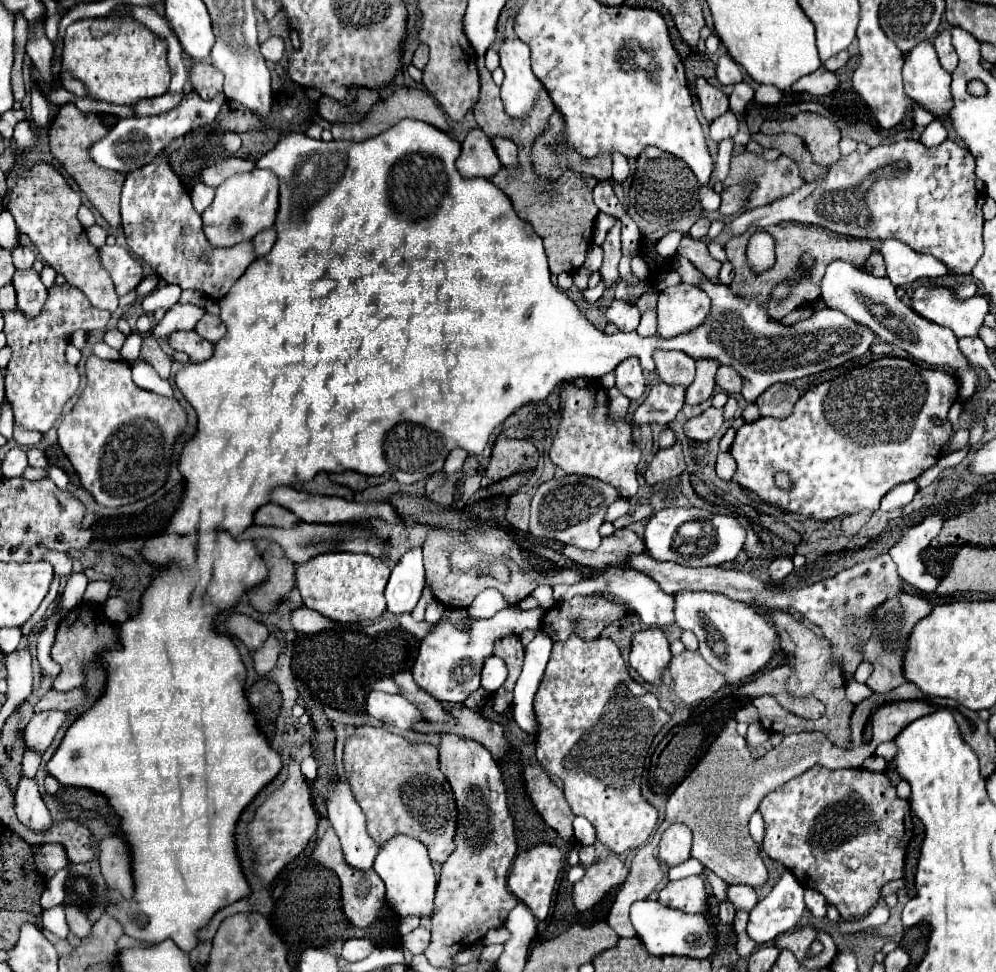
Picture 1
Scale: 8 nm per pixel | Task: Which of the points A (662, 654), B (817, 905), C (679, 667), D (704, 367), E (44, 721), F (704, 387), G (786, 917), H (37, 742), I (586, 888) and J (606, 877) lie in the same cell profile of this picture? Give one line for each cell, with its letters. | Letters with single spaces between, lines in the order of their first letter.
A
B
C
D F
E H
G
I J

